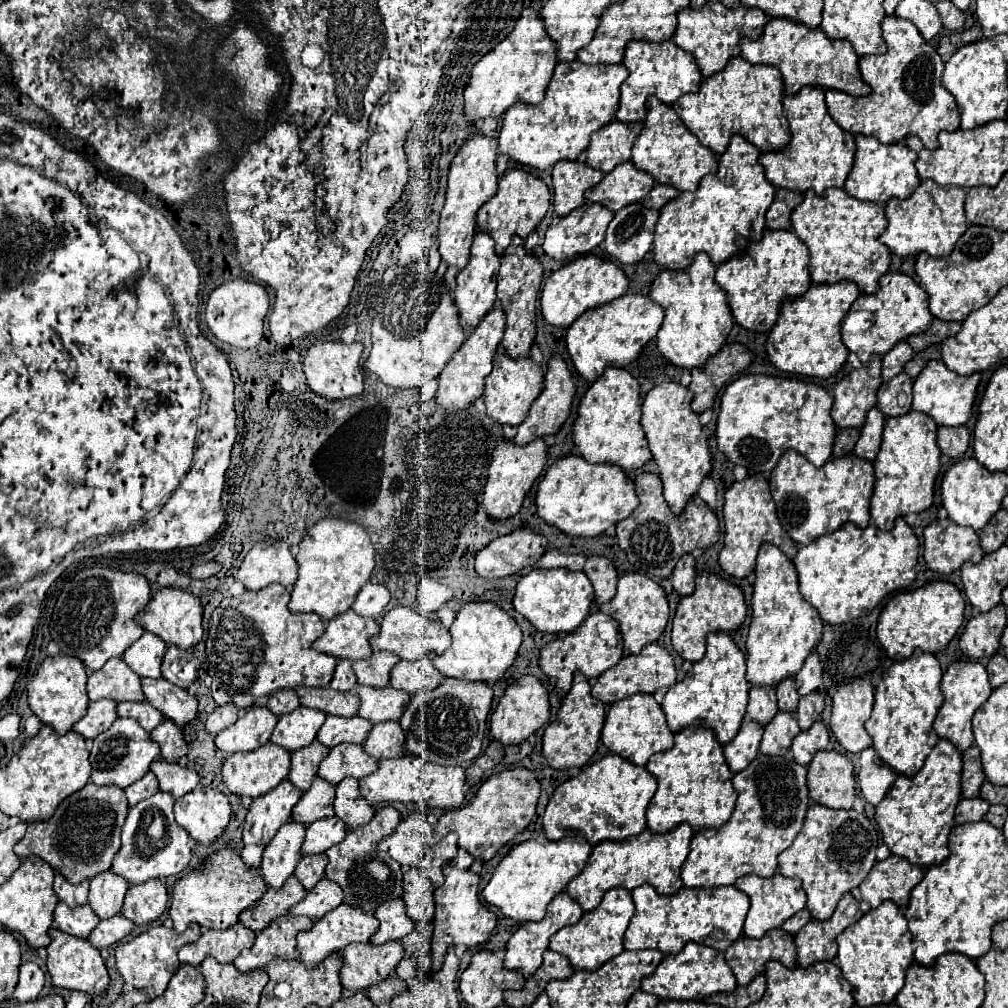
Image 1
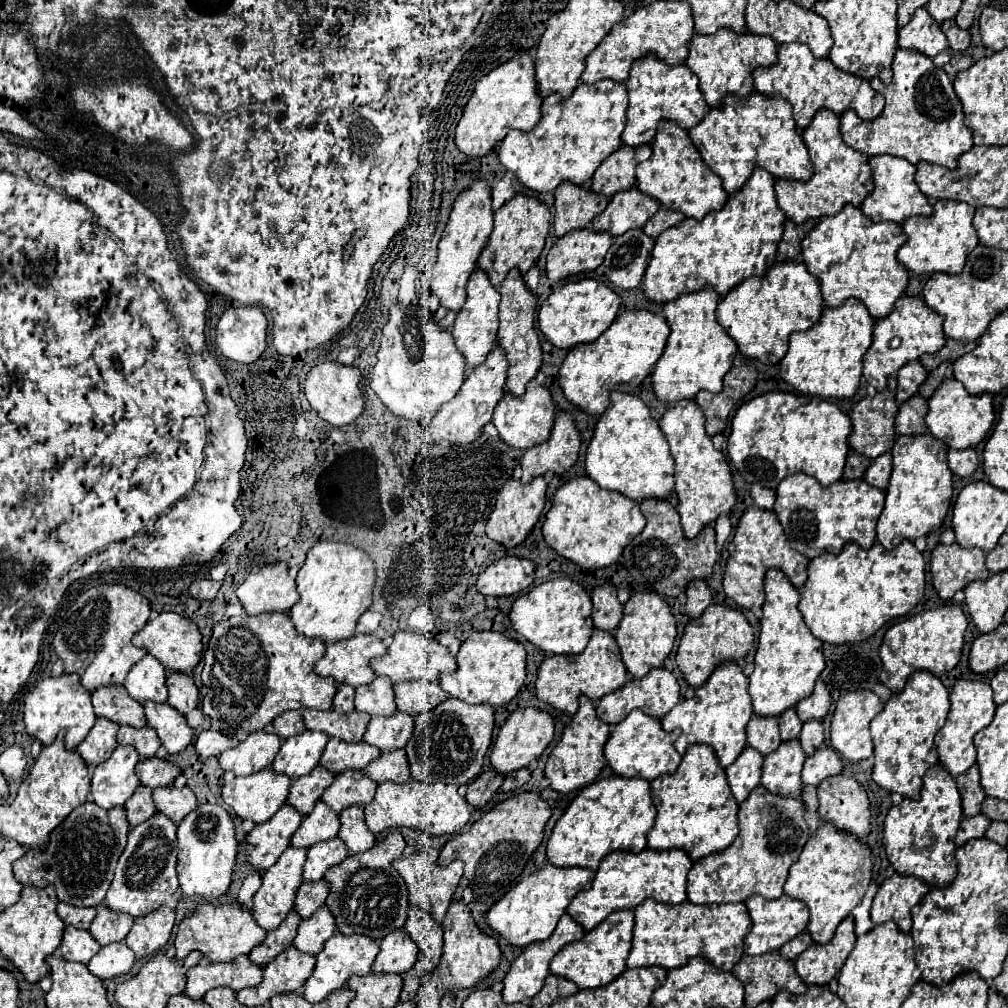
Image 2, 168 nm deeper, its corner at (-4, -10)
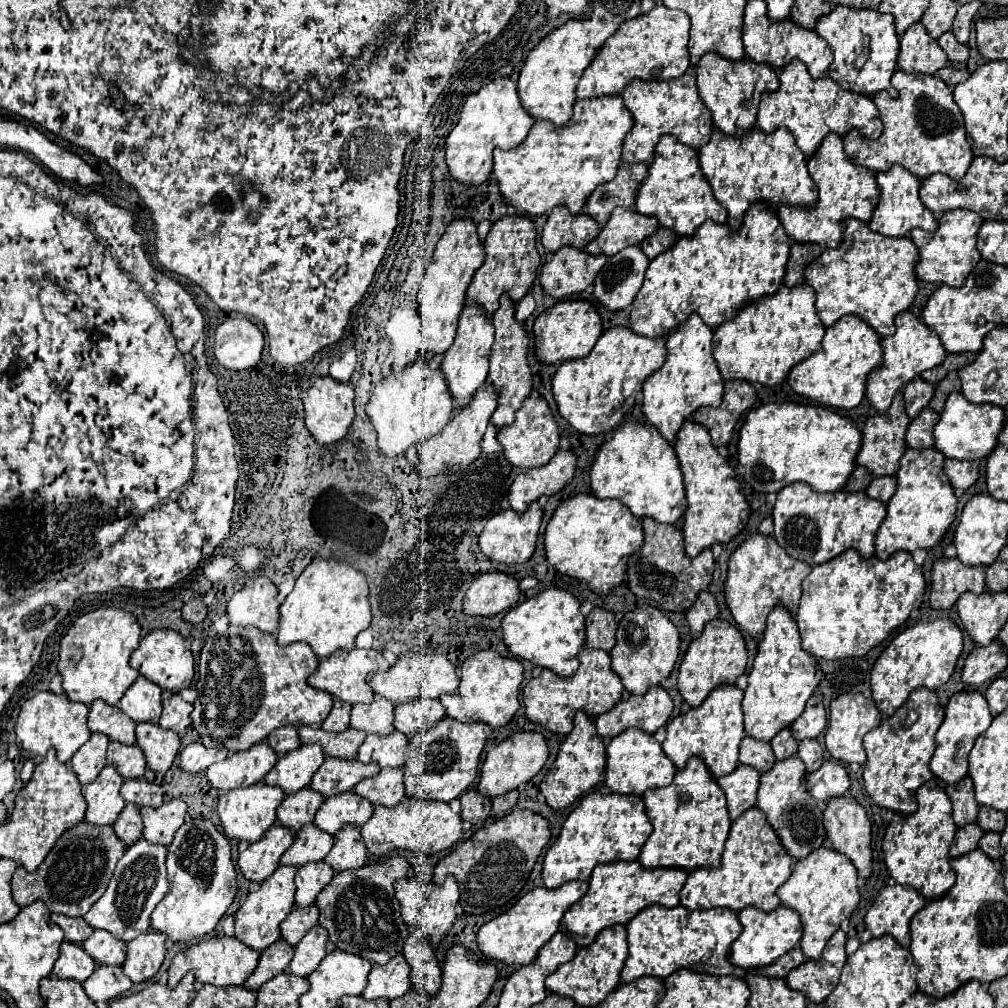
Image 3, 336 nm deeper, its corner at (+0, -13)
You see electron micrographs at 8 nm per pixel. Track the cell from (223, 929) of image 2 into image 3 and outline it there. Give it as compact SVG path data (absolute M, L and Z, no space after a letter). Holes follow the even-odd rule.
M212 938L202 940L200 944L190 946L188 950L180 952L168 970L168 986L178 986L178 982L192 970L194 978L202 984L214 984L214 986L242 986L244 980L254 972L258 964L258 956L254 950L248 950L248 946L236 942L236 938Z

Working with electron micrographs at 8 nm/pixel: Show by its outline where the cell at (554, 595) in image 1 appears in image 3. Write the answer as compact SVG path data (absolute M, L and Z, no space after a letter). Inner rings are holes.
M548 588L542 594L514 606L506 612L502 618L502 632L504 632L504 644L516 658L524 658L532 662L534 666L548 668L558 676L570 676L578 670L578 652L584 648L584 616L580 614L580 602L566 590Z

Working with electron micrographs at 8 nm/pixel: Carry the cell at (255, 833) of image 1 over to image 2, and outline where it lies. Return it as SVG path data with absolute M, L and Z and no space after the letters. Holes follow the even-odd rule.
M284 803L272 819L258 823L246 837L248 843L248 861L254 869L264 871L276 863L278 855L290 845L290 837L300 827L302 815L292 809L290 803Z

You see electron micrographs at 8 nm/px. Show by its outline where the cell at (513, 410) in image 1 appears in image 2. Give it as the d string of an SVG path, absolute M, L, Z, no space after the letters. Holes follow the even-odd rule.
M532 379L528 383L524 395L516 397L512 393L504 393L504 397L498 401L498 405L494 409L492 423L496 425L496 429L500 433L500 439L504 443L508 443L512 447L518 447L518 449L528 449L528 447L548 439L552 423L554 423L554 409L556 409L556 405L552 401L550 391L542 385L538 385L536 379Z

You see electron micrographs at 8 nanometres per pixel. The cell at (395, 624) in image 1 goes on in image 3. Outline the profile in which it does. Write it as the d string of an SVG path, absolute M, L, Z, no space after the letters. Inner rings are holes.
M410 654L410 656L402 656L388 672L376 672L370 680L368 686L374 694L390 700L394 706L404 704L404 702L412 702L418 698L440 698L442 694L456 694L460 684L460 676L454 664L450 664L446 658L442 656L434 656L434 654Z

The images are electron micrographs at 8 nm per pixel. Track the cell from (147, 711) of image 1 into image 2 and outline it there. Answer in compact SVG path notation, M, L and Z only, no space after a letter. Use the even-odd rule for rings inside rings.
M122 725L118 731L118 743L132 743L142 757L154 757L154 753L162 745L156 731L148 725L140 727L140 729Z

